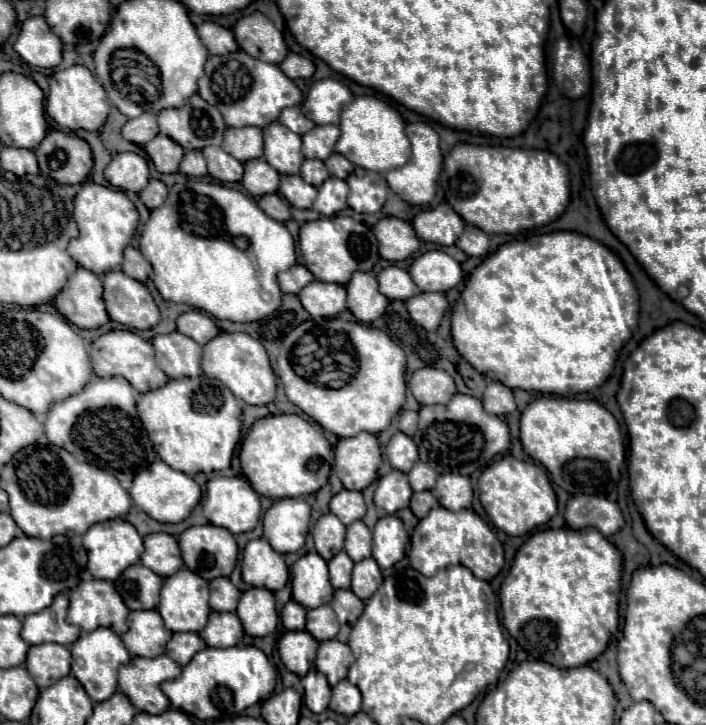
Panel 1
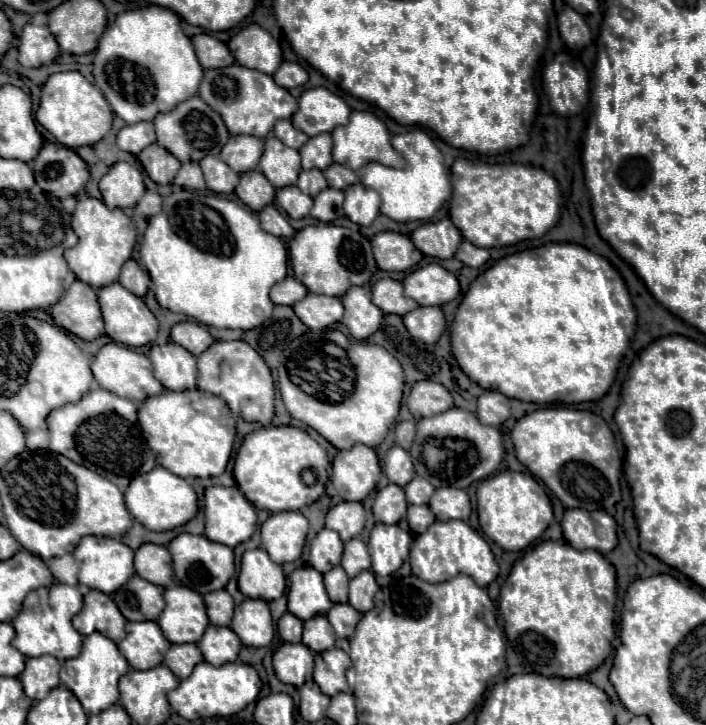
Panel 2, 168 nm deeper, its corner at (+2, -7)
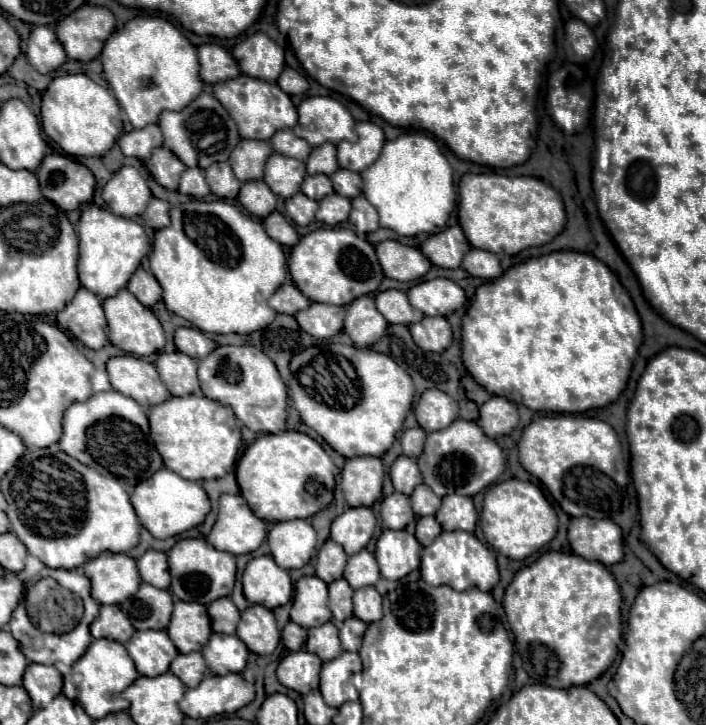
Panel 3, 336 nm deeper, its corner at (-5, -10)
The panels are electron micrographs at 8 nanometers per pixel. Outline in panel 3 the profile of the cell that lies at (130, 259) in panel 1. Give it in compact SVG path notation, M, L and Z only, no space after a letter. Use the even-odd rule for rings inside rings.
M139 267L139 269L135 271L135 275L131 277L127 289L129 289L129 291L139 299L139 303L143 303L145 307L153 307L153 305L161 299L161 295L163 295L163 289L159 287L157 279L155 279L151 273L143 271L141 267Z

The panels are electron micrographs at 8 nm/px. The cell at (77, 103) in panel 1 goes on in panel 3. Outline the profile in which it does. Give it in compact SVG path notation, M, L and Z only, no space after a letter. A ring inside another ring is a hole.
M63 75L55 77L43 91L41 125L47 137L51 137L71 157L103 157L121 135L121 107L107 87L97 85L87 75Z

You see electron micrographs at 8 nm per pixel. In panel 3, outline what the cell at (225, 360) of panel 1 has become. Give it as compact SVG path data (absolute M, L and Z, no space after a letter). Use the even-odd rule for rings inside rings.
M219 345L211 355L199 361L199 383L205 397L233 409L235 417L251 431L279 433L287 421L287 387L281 381L275 363L253 345Z

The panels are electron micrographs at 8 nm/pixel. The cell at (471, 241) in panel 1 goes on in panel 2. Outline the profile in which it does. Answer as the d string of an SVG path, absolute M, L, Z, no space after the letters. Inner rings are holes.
M464 240L456 252L456 258L472 268L480 268L482 264L486 264L486 260L490 258L490 252L486 248L478 248L474 244L470 244L468 240Z

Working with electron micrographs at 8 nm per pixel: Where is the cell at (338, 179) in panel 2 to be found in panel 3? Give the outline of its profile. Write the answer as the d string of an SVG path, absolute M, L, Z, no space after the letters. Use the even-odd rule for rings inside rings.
M339 169L331 175L331 183L333 183L333 189L335 193L347 197L347 199L353 199L355 195L361 193L361 175L355 173L355 171L347 171L347 169Z

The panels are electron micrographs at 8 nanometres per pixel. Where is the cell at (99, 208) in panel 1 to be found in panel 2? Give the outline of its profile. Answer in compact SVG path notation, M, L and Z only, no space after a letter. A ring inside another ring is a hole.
M78 196L76 210L72 214L72 228L78 236L78 244L64 252L68 266L78 280L90 284L92 288L102 288L118 280L122 264L130 258L136 244L136 228L132 220L120 208L108 208L102 200L92 196Z

